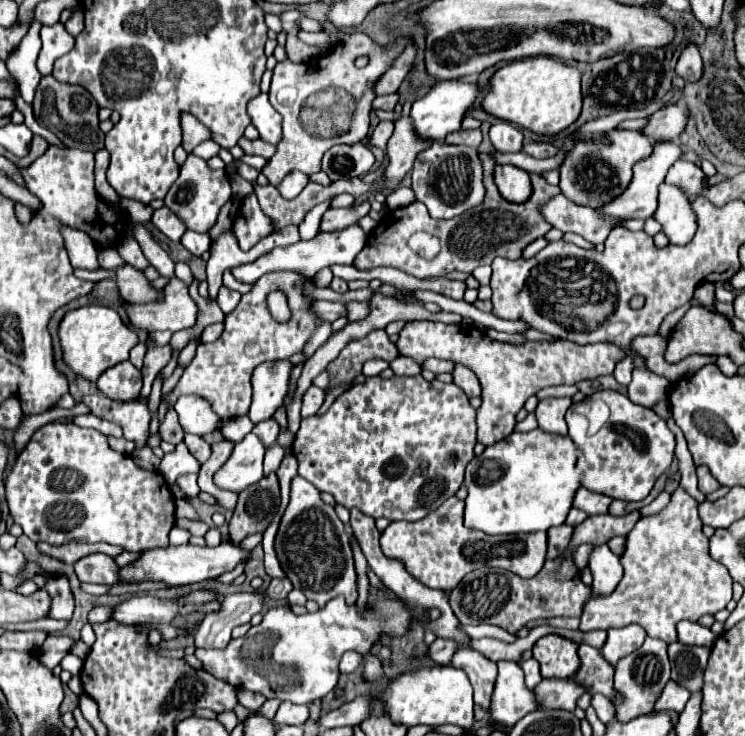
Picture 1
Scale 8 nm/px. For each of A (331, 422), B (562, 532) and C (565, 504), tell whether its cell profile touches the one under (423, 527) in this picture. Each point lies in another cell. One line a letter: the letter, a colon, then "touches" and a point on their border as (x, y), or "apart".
A: touches (425, 515)
B: touches (547, 545)
C: touches (493, 534)

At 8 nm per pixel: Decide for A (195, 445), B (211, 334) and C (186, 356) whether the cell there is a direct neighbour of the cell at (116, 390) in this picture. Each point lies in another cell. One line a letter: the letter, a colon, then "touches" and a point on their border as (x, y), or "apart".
A: apart
B: apart
C: apart

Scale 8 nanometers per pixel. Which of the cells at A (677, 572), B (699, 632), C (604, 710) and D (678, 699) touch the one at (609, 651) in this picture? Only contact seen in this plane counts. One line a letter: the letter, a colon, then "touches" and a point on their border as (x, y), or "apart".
A: touches (628, 624)
B: apart
C: apart
D: apart

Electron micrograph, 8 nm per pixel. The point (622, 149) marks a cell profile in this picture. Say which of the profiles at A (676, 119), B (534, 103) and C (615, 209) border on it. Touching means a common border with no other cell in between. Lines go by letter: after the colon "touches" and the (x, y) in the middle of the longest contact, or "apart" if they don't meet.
A: touches (648, 136)
B: apart
C: touches (631, 179)

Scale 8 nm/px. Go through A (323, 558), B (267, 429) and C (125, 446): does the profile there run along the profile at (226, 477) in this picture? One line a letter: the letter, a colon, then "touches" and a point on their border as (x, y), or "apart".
A: apart
B: touches (259, 438)
C: apart

